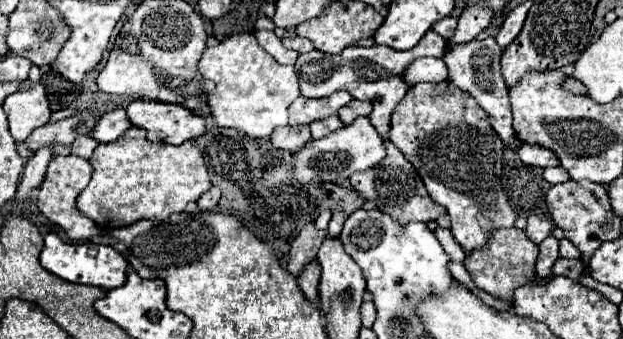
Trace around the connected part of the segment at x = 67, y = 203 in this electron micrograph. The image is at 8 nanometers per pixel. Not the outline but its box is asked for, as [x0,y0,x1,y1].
[38,155,102,241]

